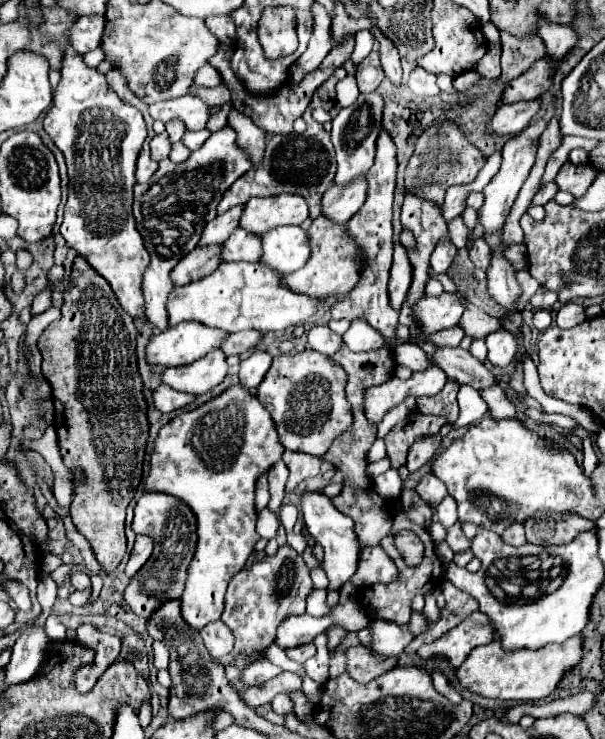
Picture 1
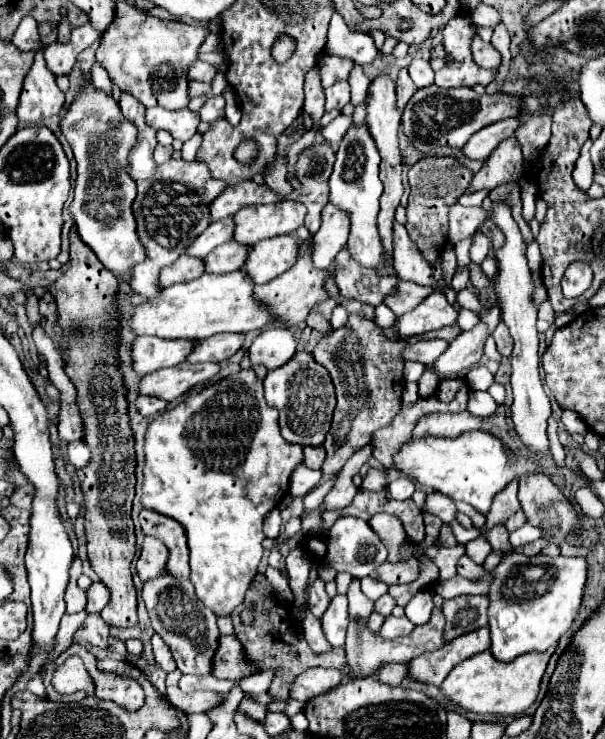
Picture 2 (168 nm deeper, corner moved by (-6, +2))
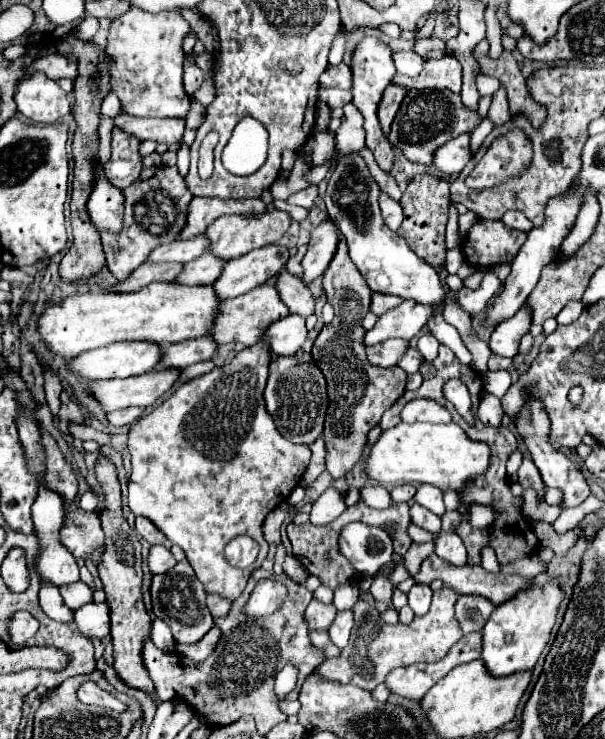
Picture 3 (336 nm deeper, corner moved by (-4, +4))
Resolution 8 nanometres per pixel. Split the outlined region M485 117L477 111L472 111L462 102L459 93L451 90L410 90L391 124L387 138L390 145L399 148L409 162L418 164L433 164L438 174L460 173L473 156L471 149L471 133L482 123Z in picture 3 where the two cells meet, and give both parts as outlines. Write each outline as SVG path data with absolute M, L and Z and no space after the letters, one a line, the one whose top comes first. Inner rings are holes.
M410 90L391 124L387 138L390 145L399 148L409 162L433 164L434 152L439 146L465 132L472 133L485 117L472 111L462 102L459 93L451 90Z
M465 132L437 148L434 152L433 166L438 174L460 173L472 156L471 133Z

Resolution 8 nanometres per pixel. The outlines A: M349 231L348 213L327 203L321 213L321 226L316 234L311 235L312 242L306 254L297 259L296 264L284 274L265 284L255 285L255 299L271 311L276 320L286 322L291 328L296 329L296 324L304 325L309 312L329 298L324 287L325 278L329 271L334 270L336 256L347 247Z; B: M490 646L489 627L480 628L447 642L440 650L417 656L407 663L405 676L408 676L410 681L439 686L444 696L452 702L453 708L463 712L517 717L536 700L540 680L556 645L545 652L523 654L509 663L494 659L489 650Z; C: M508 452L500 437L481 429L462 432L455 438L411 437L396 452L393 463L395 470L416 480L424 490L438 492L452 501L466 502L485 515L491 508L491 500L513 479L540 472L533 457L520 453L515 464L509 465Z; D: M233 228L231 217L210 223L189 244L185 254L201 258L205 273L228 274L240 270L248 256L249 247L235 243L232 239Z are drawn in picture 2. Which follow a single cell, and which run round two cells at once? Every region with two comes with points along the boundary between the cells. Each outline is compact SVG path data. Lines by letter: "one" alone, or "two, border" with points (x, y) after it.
A: two, border (311, 242), (311, 262), (318, 269), (328, 271)
B: two, border (488, 650), (479, 651), (460, 661), (447, 674), (439, 686)
C: one
D: two, border (232, 240), (229, 239), (226, 242), (220, 243), (201, 259)

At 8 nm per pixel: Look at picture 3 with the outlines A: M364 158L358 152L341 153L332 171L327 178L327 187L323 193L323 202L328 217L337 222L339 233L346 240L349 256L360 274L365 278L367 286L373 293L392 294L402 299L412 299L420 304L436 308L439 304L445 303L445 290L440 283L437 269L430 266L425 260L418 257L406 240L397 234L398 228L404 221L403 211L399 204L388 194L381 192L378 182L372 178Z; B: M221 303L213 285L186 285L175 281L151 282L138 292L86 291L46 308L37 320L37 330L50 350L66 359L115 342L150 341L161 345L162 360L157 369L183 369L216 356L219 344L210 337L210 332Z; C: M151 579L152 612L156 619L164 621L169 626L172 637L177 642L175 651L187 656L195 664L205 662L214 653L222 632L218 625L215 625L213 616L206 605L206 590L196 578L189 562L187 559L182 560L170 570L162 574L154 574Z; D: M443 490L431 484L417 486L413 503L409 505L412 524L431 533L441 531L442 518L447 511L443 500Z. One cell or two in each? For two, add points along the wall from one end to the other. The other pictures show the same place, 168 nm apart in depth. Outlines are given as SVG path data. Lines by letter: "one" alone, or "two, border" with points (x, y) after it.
A: two, border (381, 192), (378, 196), (378, 206), (382, 220), (396, 232)
B: two, border (209, 337), (207, 335), (192, 337), (183, 341), (161, 345)
C: two, border (214, 624), (198, 641), (188, 644), (177, 643)
D: two, border (413, 502), (427, 507), (440, 516)

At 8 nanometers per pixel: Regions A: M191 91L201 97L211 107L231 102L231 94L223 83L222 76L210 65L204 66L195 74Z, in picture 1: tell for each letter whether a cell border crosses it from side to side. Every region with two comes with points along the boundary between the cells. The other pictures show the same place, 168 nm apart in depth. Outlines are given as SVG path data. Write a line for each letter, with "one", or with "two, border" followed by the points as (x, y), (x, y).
A: two, border (223, 83), (212, 86), (193, 87)

